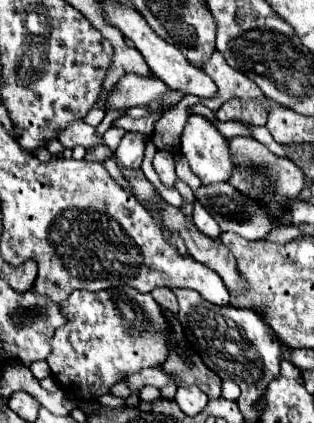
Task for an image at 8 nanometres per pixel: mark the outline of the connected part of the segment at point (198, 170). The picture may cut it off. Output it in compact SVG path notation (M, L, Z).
M190 114L188 122L184 126L184 132L182 132L182 138L180 138L180 154L188 160L192 172L206 186L230 180L234 168L238 168L238 164L234 160L234 154L230 150L228 138L224 138L212 122L208 122L204 116L198 116L198 114Z

